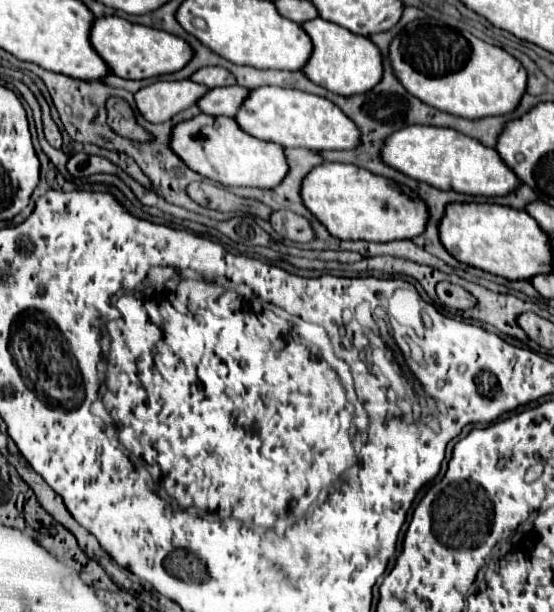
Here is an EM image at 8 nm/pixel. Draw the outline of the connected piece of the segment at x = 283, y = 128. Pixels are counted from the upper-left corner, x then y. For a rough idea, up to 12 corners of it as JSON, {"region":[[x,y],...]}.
{"region":[[258,87],[236,121],[312,151],[356,149],[358,125],[326,97]]}

